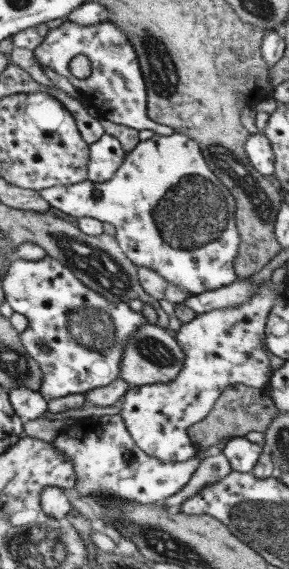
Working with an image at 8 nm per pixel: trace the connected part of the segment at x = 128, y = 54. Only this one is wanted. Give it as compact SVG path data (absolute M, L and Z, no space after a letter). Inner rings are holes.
M65 19L60 27L49 30L45 39L34 49L34 54L41 67L49 67L50 70L62 75L67 82L71 82L86 97L90 105L96 108L100 117L125 127L132 127L137 131L151 129L151 131L159 135L173 135L176 132L172 127L155 123L148 116L146 87L139 62L137 61L137 54L124 31L121 31L121 28L117 28L114 24L104 22L91 26L81 26ZM76 55L85 56L91 61L91 75L87 79L75 79L71 75L70 61Z

